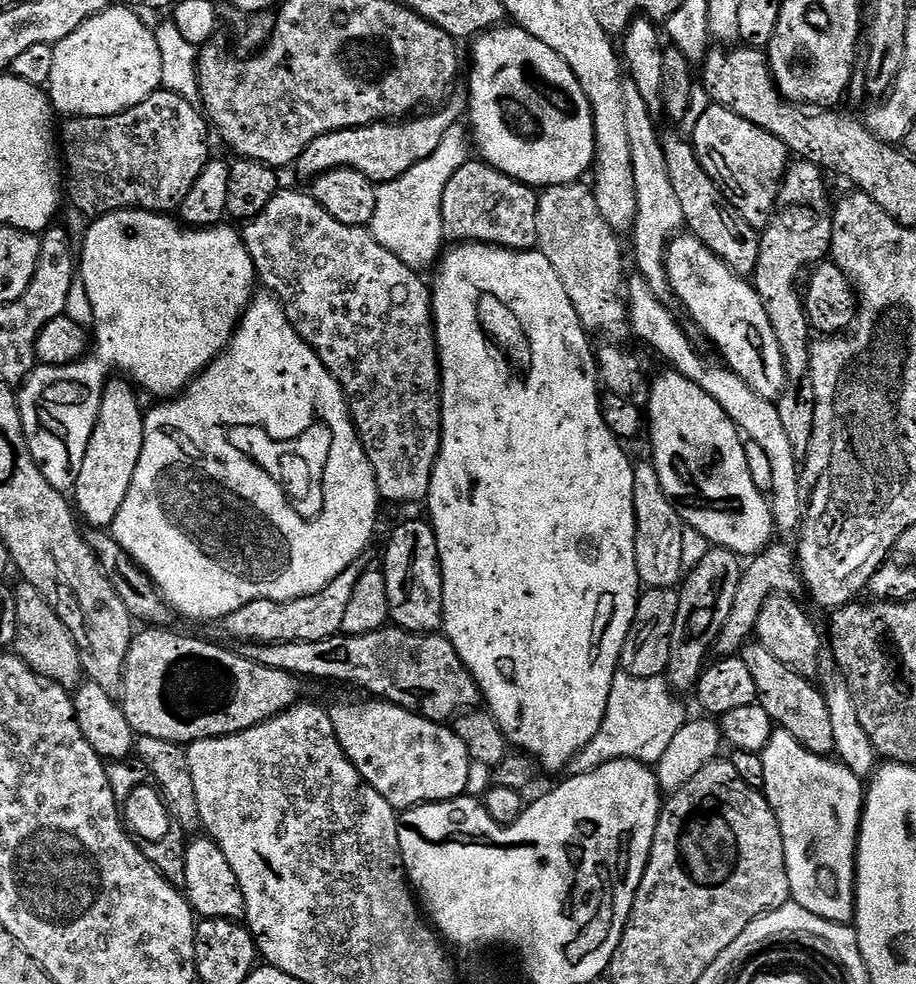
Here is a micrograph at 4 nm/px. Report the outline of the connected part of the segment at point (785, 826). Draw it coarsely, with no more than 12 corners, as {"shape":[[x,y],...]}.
{"shape":[[773,731],[759,757],[792,899],[852,924],[866,788]]}

